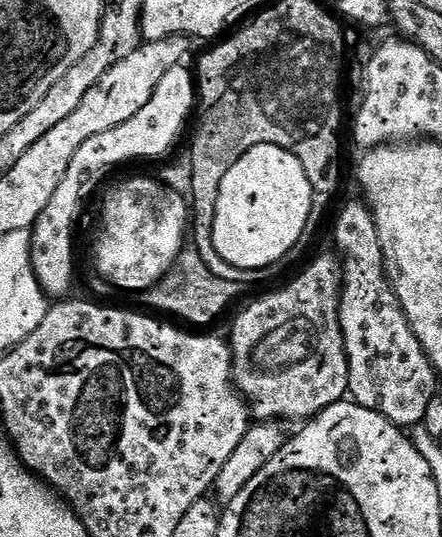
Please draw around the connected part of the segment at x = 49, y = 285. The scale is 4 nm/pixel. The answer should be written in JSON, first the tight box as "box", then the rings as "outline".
{"box":[31,64,197,299],"outline":[[[186,64],[173,67],[161,78],[161,83],[153,91],[153,99],[125,123],[113,127],[113,131],[101,131],[93,139],[85,139],[77,147],[77,155],[65,171],[65,179],[57,186],[53,199],[45,206],[45,211],[35,220],[31,234],[31,266],[39,280],[39,286],[51,299],[68,296],[71,284],[75,281],[75,224],[83,213],[83,204],[91,193],[91,188],[103,177],[106,169],[123,165],[134,157],[159,157],[175,145],[183,124],[192,116],[197,105],[197,84],[192,70]]]}

